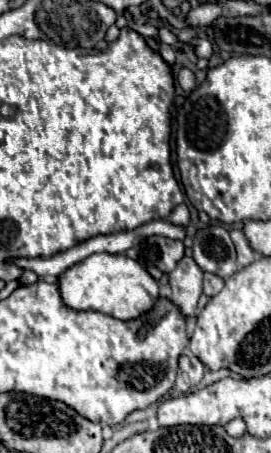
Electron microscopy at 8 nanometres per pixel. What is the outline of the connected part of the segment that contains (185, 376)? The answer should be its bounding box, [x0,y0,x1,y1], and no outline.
[174,355,204,393]

